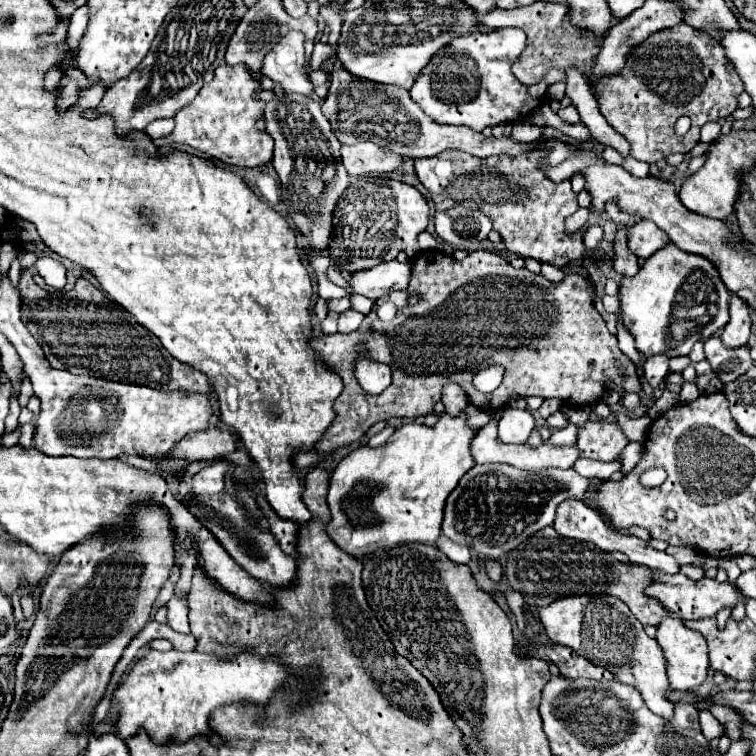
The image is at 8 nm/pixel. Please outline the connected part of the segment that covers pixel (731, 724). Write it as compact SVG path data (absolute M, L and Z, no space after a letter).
M710 707L710 713L720 721L720 725L724 727L724 733L728 735L730 741L738 741L740 739L740 723L742 717L730 709L730 707Z

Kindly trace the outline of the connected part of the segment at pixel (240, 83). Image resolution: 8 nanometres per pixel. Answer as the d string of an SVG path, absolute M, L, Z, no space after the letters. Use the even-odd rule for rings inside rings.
M220 65L214 71L214 79L198 91L196 99L174 115L176 127L168 137L154 139L154 147L160 151L166 145L188 145L204 157L218 159L234 167L258 167L272 161L272 137L260 133L254 123L264 113L264 101L254 99L258 81L250 77L244 65Z

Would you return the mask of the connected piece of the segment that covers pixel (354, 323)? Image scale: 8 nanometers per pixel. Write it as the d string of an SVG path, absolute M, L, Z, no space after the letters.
M354 309L344 311L340 315L340 319L338 319L338 331L340 333L352 333L352 331L358 329L358 325L360 325L362 319L364 319L364 315L358 313L358 311L354 311Z

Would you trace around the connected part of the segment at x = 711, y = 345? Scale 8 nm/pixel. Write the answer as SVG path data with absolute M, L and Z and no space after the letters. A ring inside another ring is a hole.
M712 337L704 343L704 351L706 351L706 361L710 363L710 369L718 375L722 383L734 381L736 377L744 375L752 367L748 345L738 349L728 349L722 345L720 339Z

